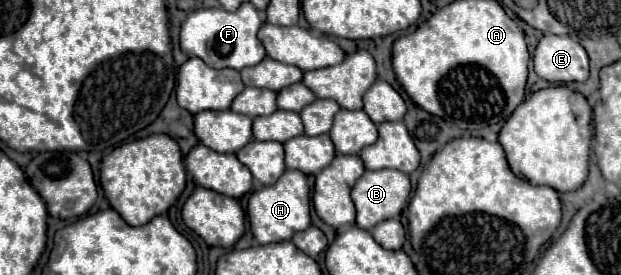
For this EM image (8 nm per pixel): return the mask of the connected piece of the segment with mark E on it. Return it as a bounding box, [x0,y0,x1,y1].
[535,34,589,82]

